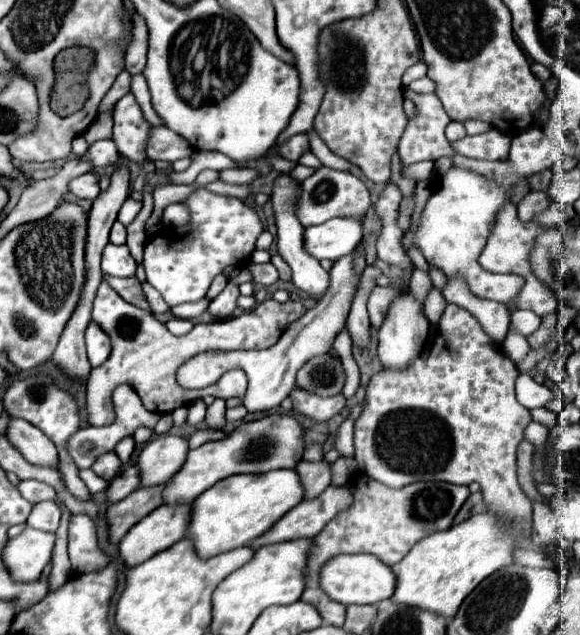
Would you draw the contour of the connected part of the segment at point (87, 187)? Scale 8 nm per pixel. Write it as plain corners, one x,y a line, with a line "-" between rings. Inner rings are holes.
87,172
83,176
77,176
75,180
71,180
69,184
69,190
77,196
77,198
83,198
83,200
95,200
99,196
99,178
97,174
93,172

